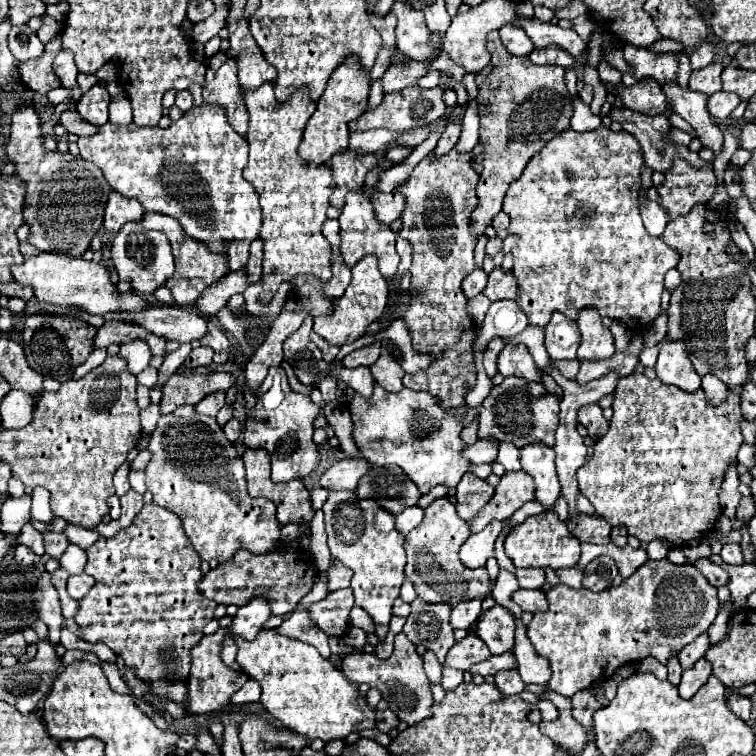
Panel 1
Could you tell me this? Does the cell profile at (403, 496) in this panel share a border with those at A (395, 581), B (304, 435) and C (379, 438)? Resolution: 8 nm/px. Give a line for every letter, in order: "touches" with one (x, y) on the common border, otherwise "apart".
A: touches (375, 501)
B: apart
C: touches (404, 474)

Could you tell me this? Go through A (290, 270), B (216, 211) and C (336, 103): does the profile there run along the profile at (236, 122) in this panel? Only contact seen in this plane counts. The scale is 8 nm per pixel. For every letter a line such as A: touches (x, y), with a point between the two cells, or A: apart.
A: touches (247, 113)
B: touches (227, 117)
C: apart

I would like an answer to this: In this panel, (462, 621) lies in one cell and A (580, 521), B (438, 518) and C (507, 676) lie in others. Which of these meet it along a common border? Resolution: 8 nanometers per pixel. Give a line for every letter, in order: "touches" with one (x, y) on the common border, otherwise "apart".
A: apart
B: touches (467, 601)
C: apart

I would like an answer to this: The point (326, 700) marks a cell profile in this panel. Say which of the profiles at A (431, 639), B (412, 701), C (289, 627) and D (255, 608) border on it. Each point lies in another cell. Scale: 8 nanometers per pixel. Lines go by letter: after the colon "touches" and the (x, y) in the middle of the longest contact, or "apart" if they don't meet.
A: apart
B: touches (347, 678)
C: touches (302, 641)
D: touches (248, 639)

